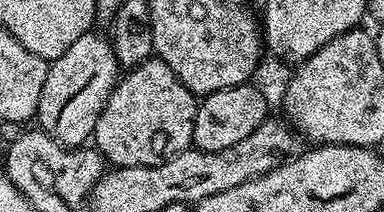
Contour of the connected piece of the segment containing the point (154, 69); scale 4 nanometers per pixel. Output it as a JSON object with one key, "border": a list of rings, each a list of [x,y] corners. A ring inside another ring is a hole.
{"border":[[[152,56],[126,71],[115,83],[115,91],[109,96],[95,125],[94,145],[112,167],[156,166],[167,162],[192,145],[196,105],[196,95],[191,94],[189,88],[185,88],[185,84],[177,80],[177,76],[173,76],[173,68],[169,68],[169,64],[165,64],[160,58]]]}

